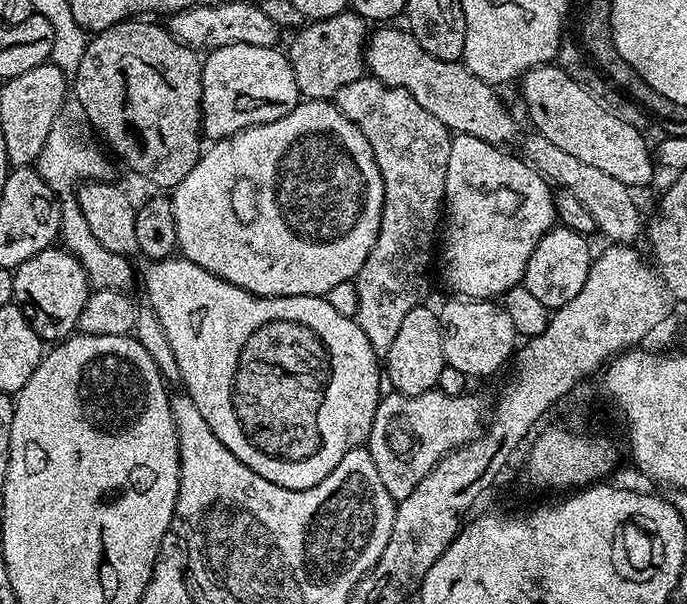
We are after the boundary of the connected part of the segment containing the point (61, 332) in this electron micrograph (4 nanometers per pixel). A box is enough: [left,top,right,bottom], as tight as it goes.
[14,246,89,342]

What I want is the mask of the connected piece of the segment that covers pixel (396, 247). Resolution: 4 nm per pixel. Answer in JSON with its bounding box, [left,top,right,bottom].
[334,74,453,354]

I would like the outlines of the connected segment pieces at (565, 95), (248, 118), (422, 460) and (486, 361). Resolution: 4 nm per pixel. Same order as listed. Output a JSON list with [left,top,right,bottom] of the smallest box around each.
[[519,63,654,190],[202,44,302,141],[366,390,486,502],[438,298,518,378]]

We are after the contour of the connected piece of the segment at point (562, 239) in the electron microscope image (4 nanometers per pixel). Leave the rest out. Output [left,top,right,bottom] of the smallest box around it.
[522,226,594,310]

